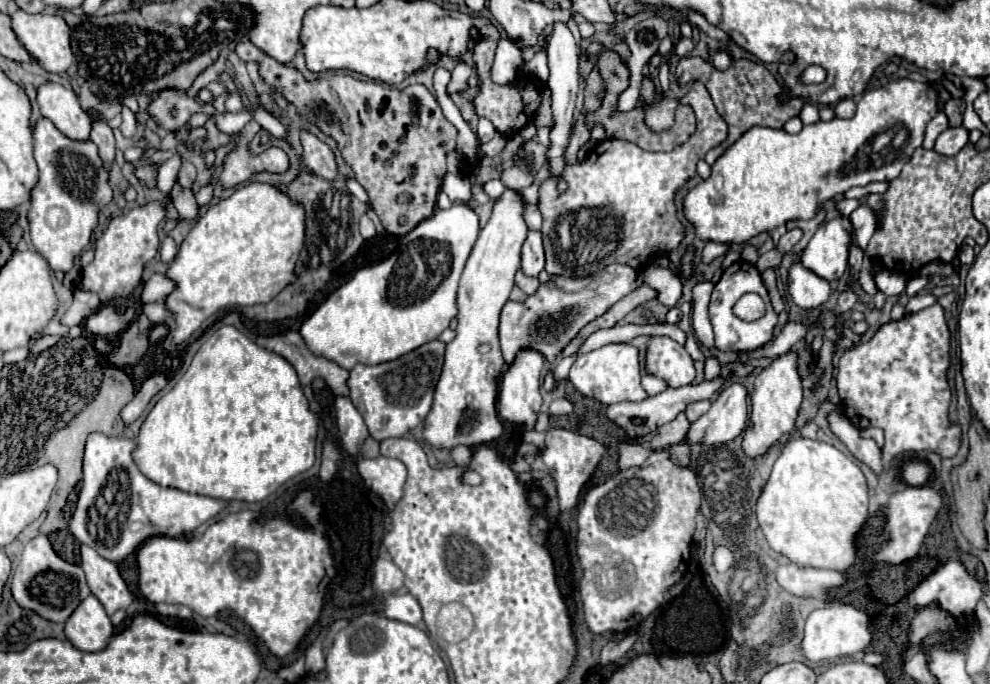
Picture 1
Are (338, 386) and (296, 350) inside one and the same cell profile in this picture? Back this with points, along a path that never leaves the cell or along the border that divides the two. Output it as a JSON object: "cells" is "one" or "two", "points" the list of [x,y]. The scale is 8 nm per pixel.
{"cells":"one","points":[[323,364]]}

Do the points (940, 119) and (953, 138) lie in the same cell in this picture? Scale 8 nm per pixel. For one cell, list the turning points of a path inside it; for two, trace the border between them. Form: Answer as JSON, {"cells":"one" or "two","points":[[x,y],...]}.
{"cells":"two","points":[[933,150],[934,143],[936,142],[938,135],[940,135],[940,133],[943,133],[944,131],[946,131],[946,129],[949,128]]}

